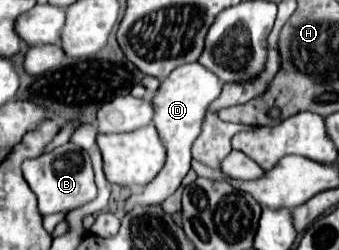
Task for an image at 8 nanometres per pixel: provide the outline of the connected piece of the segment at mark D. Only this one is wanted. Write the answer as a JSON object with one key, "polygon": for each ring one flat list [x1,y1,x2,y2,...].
{"polygon":[[200,63,180,65,160,83,156,95,152,97,152,105,154,105,152,121,156,125,160,141,166,147,166,163,164,163,162,171,158,173,158,177,154,177,154,181,150,181,142,193,130,195,126,199,124,211,132,211,136,205,160,205,164,199,168,199,180,187,184,175,190,171,192,141,198,137,204,113,220,89,222,89,222,83,218,81,218,77,214,77,214,73,210,73]]}

